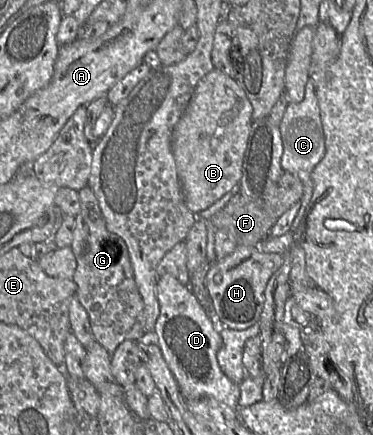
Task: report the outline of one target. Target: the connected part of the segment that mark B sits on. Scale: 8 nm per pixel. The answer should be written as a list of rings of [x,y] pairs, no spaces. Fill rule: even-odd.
[[[217,69],[207,73],[196,84],[171,135],[178,179],[184,203],[190,212],[199,214],[237,188],[253,121],[252,110],[250,101],[236,81]]]

